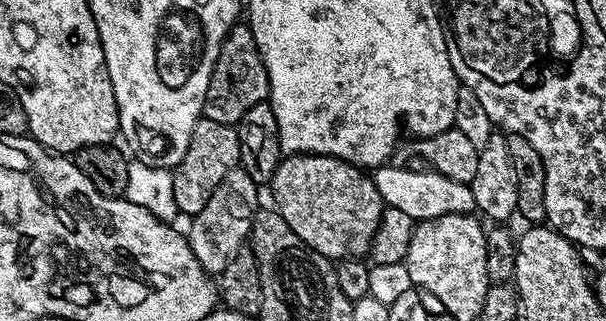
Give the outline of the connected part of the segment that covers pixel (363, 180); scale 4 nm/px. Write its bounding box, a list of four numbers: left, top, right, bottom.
[269,154,385,262]

